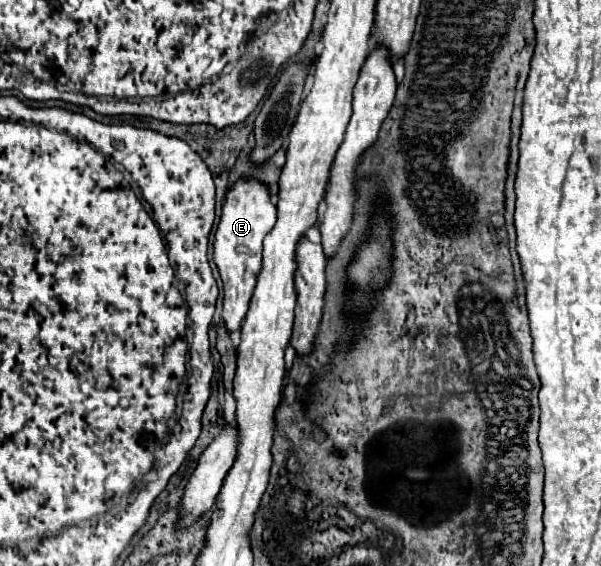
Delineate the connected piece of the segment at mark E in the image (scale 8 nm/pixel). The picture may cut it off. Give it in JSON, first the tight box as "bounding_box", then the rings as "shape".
{"bounding_box":[214,181,276,333],"shape":[[[238,181],[232,187],[232,191],[226,193],[214,241],[214,263],[220,271],[220,279],[224,285],[222,319],[228,333],[234,333],[242,327],[258,271],[262,269],[262,241],[270,233],[274,223],[276,223],[276,207],[270,203],[270,193],[262,183]]]}

